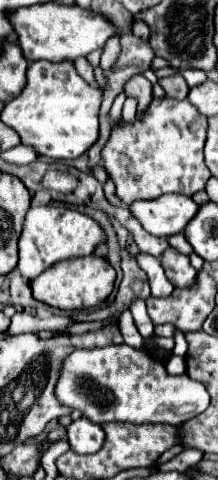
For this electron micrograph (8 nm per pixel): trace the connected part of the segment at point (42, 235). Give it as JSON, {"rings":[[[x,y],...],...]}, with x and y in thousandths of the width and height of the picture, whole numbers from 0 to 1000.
{"rings":[[[248,427],[138,431],[138,440],[119,444],[110,481],[101,481],[92,502],[83,502],[83,510],[92,510],[83,565],[101,569],[101,577],[147,585],[193,565],[211,565],[220,556],[257,552],[275,544],[422,531],[431,519],[468,506],[486,506],[486,485],[422,452],[404,452],[367,440],[339,440],[339,435],[248,431]]]}

